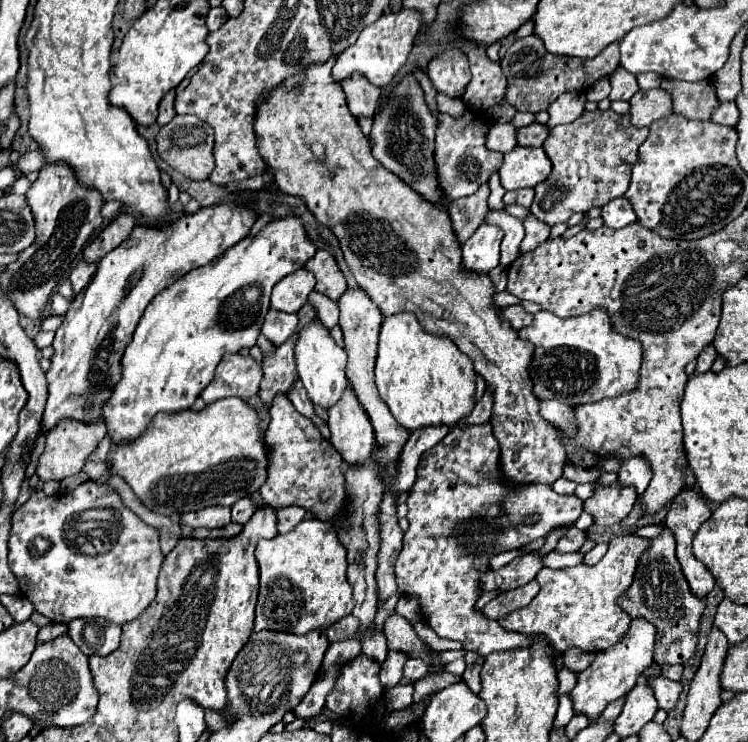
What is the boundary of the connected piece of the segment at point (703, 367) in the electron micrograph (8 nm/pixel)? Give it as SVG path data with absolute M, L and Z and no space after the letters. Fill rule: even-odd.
M713 345L705 347L705 349L703 349L703 353L697 357L697 367L695 367L695 373L693 373L693 375L707 373L707 371L711 369L711 365L713 365L715 357L717 357L717 351L715 351L715 347L713 347Z

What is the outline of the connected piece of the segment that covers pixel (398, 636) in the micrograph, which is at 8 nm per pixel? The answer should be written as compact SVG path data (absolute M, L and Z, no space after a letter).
M397 613L389 615L383 625L383 633L387 637L389 651L401 651L401 653L407 653L409 657L423 659L427 665L431 665L429 673L441 673L443 663L439 661L437 653L433 649L429 649L427 643L423 643L417 637L413 625L405 617L401 617Z

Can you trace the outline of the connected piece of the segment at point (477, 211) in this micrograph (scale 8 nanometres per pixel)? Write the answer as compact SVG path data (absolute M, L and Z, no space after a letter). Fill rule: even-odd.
M481 185L471 197L463 197L459 201L449 203L449 215L459 243L467 241L471 233L483 223L485 215L489 213L487 197L489 197L489 185Z

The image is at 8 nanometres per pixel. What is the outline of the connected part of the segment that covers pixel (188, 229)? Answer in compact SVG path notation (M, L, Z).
M247 197L221 201L201 207L197 213L183 215L169 225L139 225L123 245L107 253L85 293L81 291L75 297L69 315L65 313L63 323L55 333L55 353L51 357L51 367L45 373L49 397L41 419L41 431L51 431L61 419L83 423L101 421L103 405L121 379L121 357L125 347L151 299L191 269L207 265L223 255L225 249L245 239L255 221L257 211L247 205Z

